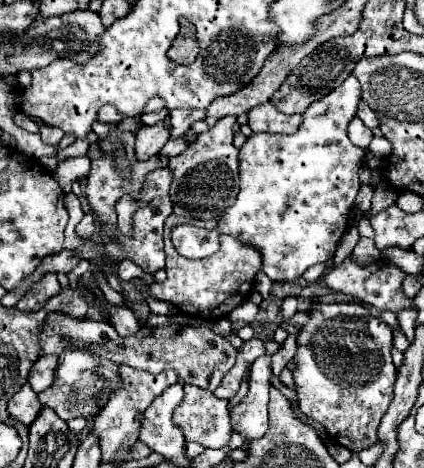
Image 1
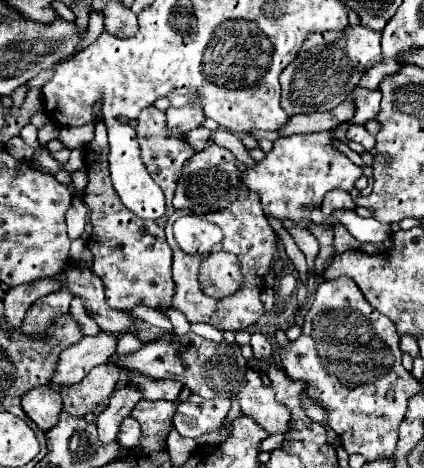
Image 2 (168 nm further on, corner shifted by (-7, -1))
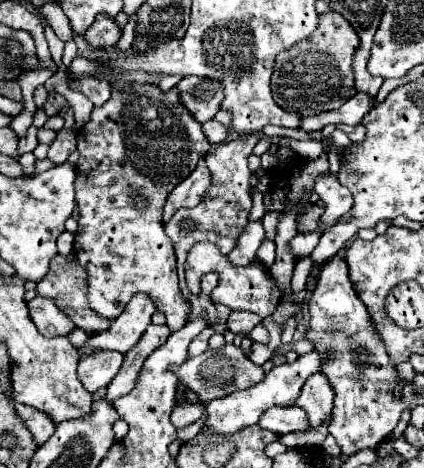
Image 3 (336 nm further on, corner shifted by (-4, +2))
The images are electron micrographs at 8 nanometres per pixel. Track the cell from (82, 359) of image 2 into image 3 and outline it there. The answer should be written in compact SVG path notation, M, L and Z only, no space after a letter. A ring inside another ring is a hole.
M135 294L125 312L113 320L113 326L107 332L89 336L87 344L79 350L81 356L89 354L95 348L107 348L125 354L131 346L137 344L145 328L151 324L155 310L157 306L153 306L153 300L147 294Z

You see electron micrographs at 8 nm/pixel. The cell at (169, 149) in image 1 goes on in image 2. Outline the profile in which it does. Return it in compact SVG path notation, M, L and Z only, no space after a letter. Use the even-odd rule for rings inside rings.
M196 127L196 129L192 129L192 133L188 133L184 139L186 139L188 145L198 153L198 151L202 151L202 149L206 147L206 143L212 139L212 131L208 131L206 127Z

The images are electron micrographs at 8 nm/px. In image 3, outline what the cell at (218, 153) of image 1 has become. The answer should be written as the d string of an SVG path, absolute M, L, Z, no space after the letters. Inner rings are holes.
M201 160L197 164L197 168L169 194L167 204L163 208L163 224L167 224L179 208L197 206L209 188L209 180L211 180L209 170L207 170L205 162Z

